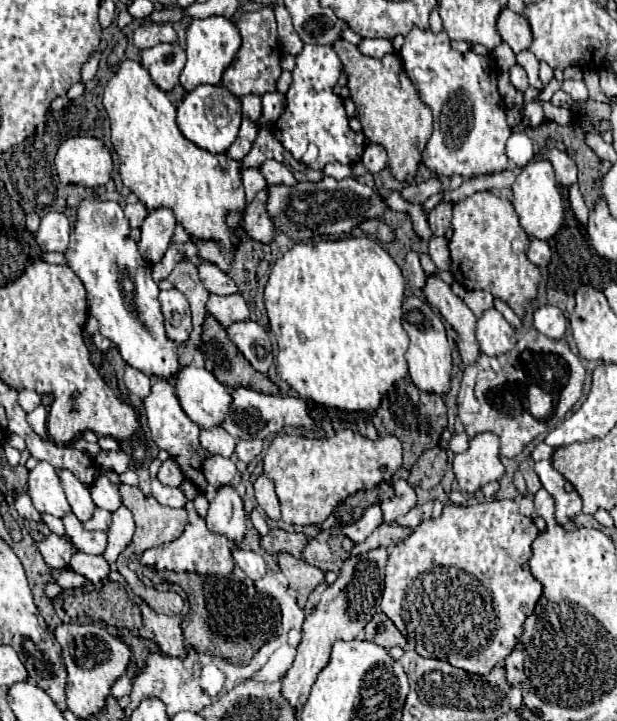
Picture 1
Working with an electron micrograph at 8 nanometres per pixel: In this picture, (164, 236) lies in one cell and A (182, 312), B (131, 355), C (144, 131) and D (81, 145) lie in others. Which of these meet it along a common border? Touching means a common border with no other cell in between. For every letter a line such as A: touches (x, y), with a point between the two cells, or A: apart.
A: apart
B: touches (142, 255)
C: touches (169, 209)
D: apart

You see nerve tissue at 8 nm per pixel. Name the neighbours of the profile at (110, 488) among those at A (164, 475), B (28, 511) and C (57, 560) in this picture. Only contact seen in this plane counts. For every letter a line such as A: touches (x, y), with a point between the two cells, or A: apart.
A: apart
B: apart
C: apart

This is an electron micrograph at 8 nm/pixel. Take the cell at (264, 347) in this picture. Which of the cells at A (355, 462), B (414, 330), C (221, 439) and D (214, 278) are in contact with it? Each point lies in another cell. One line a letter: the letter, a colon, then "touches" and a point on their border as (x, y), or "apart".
A: apart
B: apart
C: apart
D: apart

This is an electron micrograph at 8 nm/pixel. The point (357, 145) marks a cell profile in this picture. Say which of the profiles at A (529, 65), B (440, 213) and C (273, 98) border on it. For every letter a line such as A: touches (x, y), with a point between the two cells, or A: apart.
A: apart
B: apart
C: touches (282, 111)

